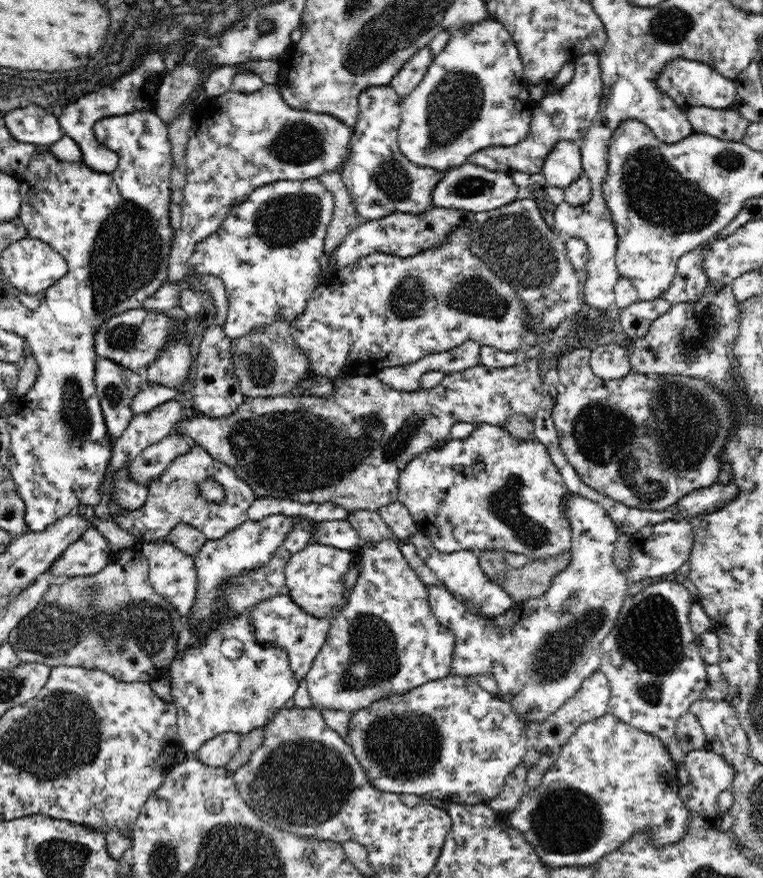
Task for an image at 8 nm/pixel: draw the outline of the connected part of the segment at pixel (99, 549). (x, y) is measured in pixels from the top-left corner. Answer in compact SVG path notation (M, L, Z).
M90 527L56 560L51 573L53 576L69 574L71 577L87 577L108 566L116 553L104 535Z

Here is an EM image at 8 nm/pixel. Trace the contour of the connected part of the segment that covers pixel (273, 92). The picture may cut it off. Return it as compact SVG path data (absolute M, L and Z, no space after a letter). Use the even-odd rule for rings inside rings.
M272 83L263 84L260 90L248 94L230 90L219 97L206 99L197 106L185 150L187 182L184 185L181 204L181 225L173 234L172 254L168 264L169 282L184 281L188 260L192 257L195 247L214 234L231 208L243 203L259 186L288 179L318 179L324 173L339 172L349 154L352 133L351 126L332 115L296 110L295 107L288 106L280 95L279 87Z

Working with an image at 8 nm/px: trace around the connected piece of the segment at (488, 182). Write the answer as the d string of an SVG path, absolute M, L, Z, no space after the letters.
M472 163L452 167L443 171L443 177L434 188L432 202L436 207L468 210L472 212L488 212L514 202L518 194L518 186L512 181L511 175L497 173Z

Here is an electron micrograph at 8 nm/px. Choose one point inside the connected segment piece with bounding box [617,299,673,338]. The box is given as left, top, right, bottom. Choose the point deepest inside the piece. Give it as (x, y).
(635, 319)

